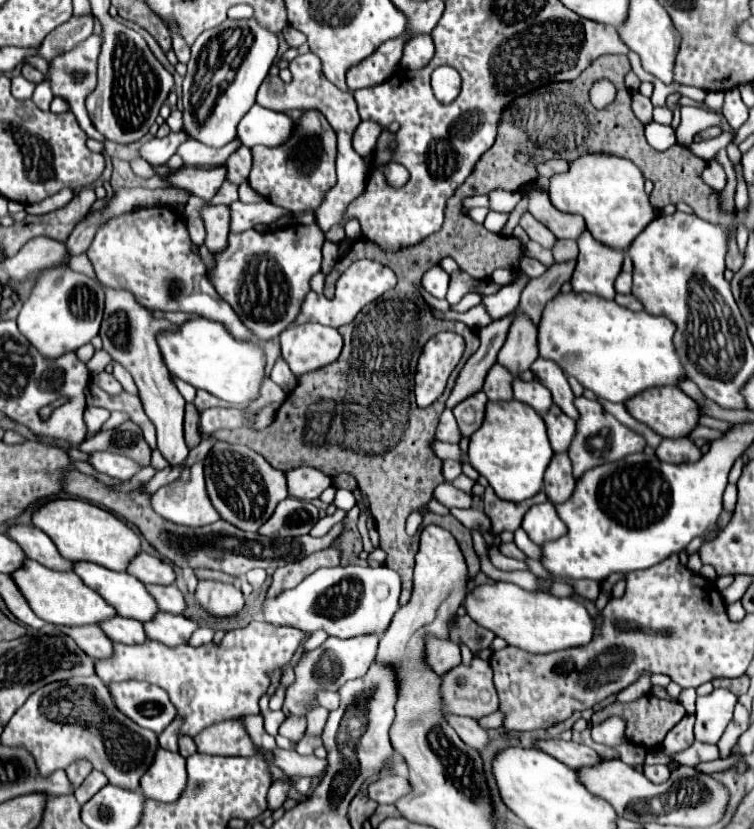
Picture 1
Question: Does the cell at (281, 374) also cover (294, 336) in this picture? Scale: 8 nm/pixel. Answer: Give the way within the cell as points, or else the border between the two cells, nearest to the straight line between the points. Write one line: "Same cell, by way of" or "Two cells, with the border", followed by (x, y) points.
Two cells, with the border (282, 356), (283, 359), (287, 361), (287, 363), (289, 364), (291, 371), (298, 378)

